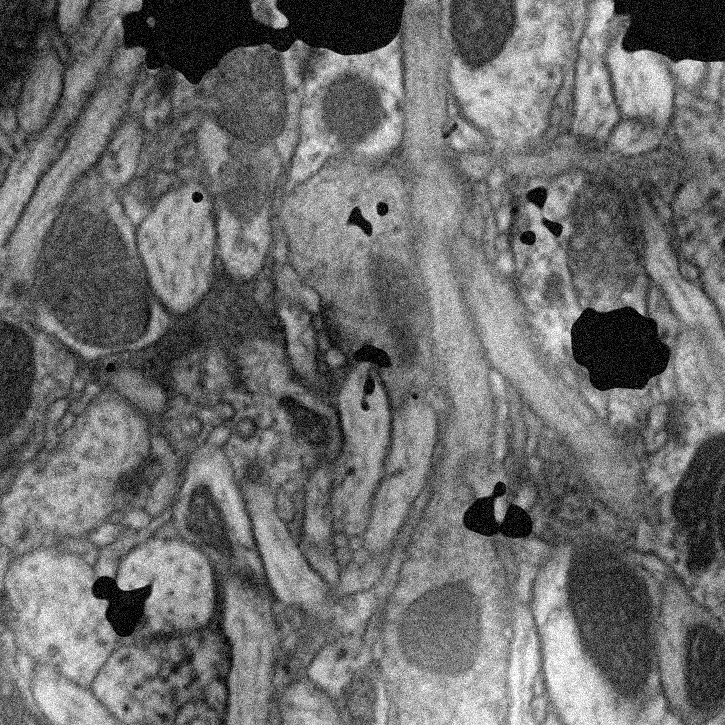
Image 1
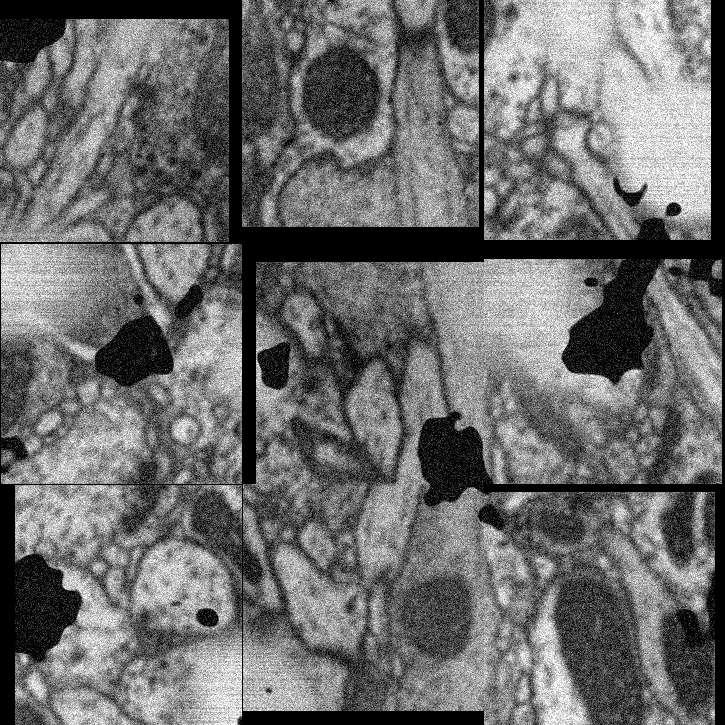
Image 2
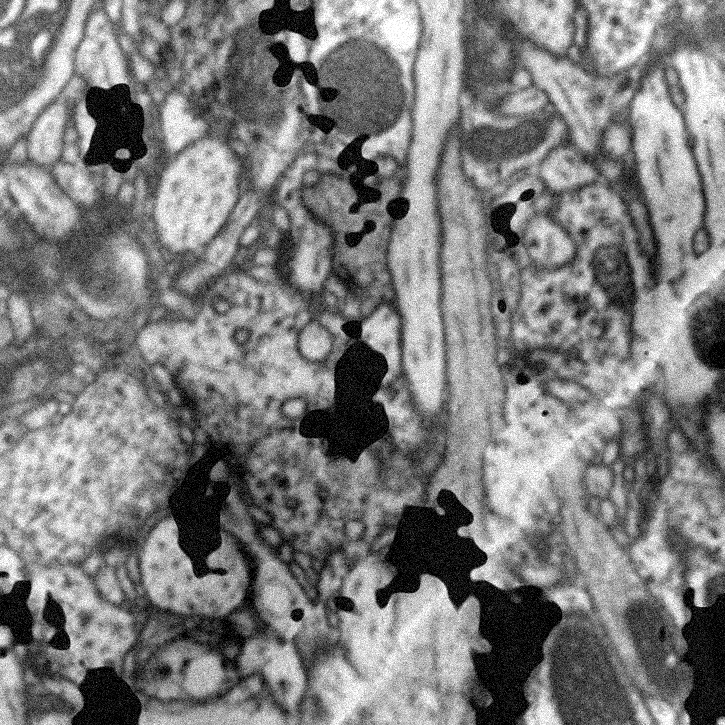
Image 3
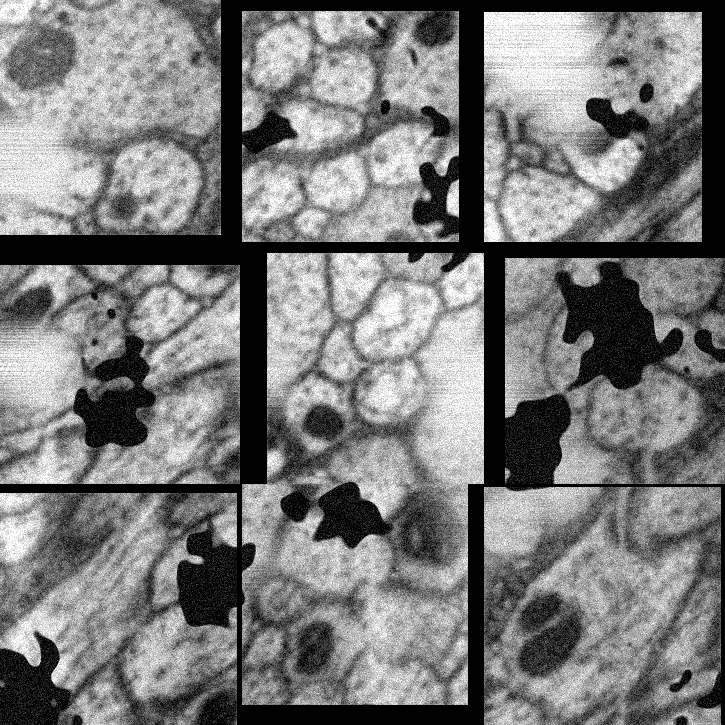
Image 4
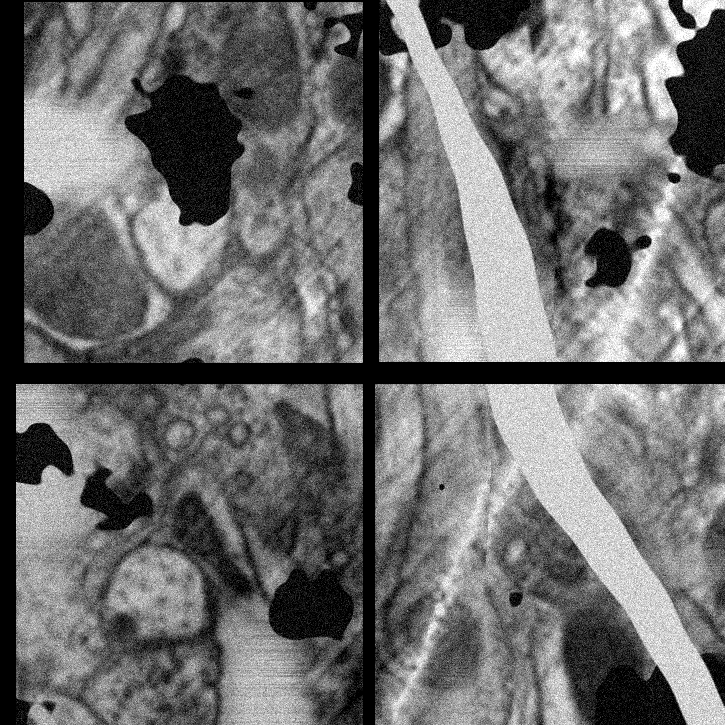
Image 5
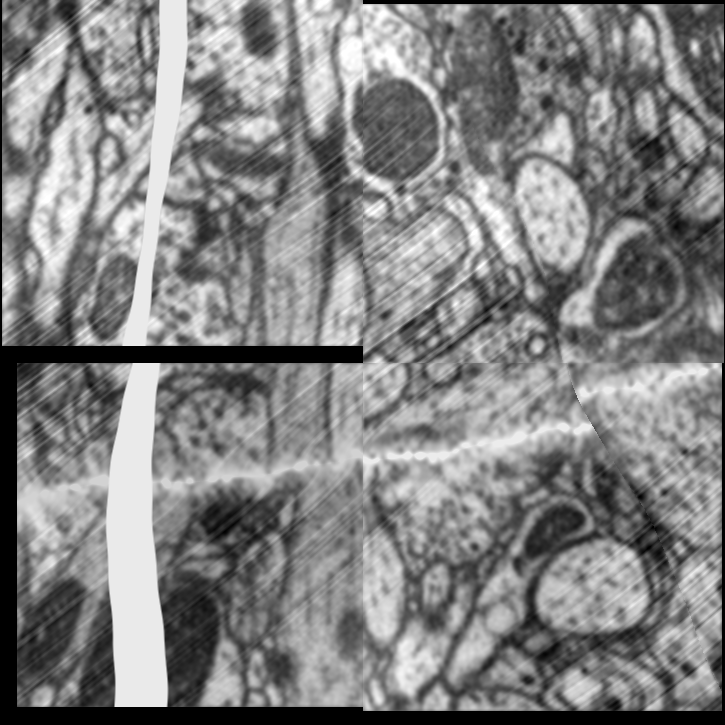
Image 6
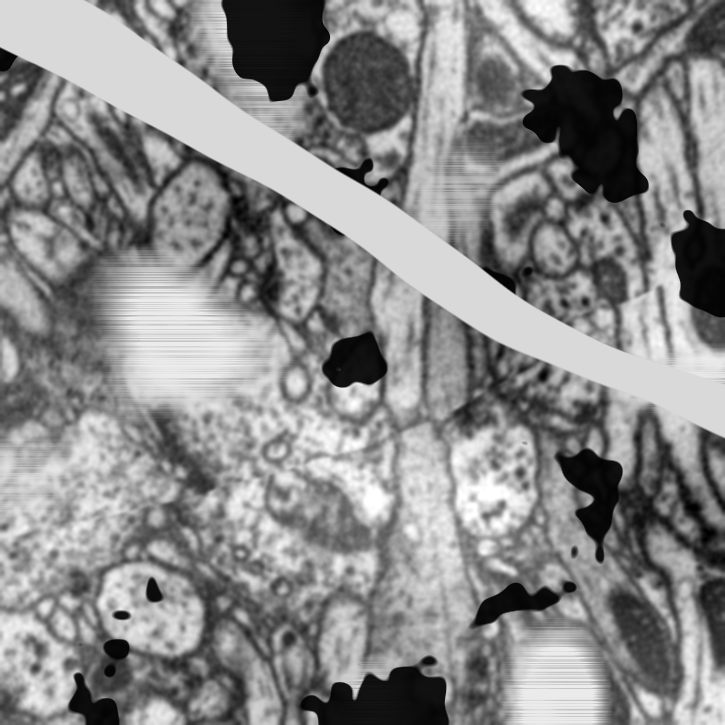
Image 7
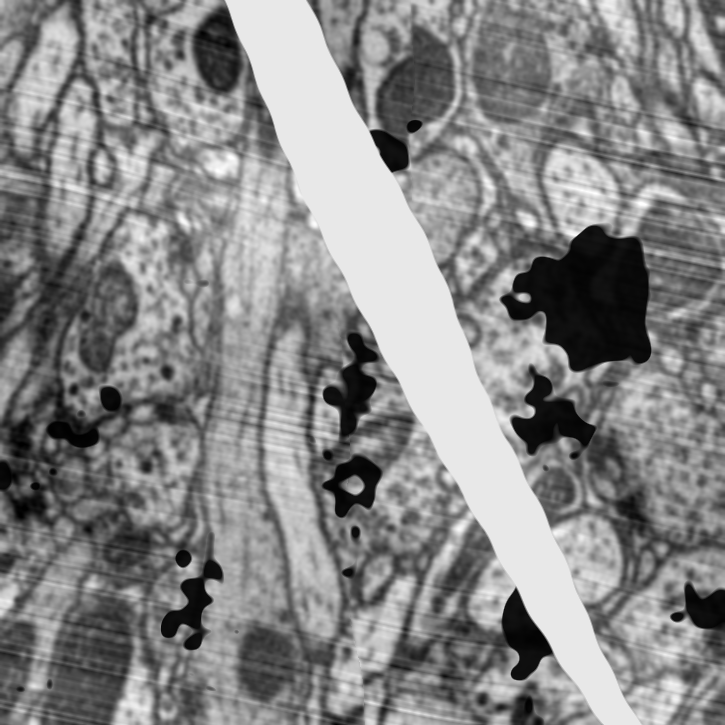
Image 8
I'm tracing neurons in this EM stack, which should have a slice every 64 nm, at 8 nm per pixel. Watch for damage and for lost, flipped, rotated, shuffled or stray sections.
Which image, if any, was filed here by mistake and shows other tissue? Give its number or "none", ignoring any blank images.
4

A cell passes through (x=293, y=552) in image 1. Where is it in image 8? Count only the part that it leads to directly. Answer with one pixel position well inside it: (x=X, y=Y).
(x=361, y=643)

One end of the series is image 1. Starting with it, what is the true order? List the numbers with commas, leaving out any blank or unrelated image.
1, 5, 2, 8, 6, 3, 7

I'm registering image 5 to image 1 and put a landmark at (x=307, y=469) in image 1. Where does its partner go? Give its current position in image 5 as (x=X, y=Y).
(x=297, y=477)

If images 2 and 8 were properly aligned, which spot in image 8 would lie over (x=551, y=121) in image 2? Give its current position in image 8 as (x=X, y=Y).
(x=141, y=147)

